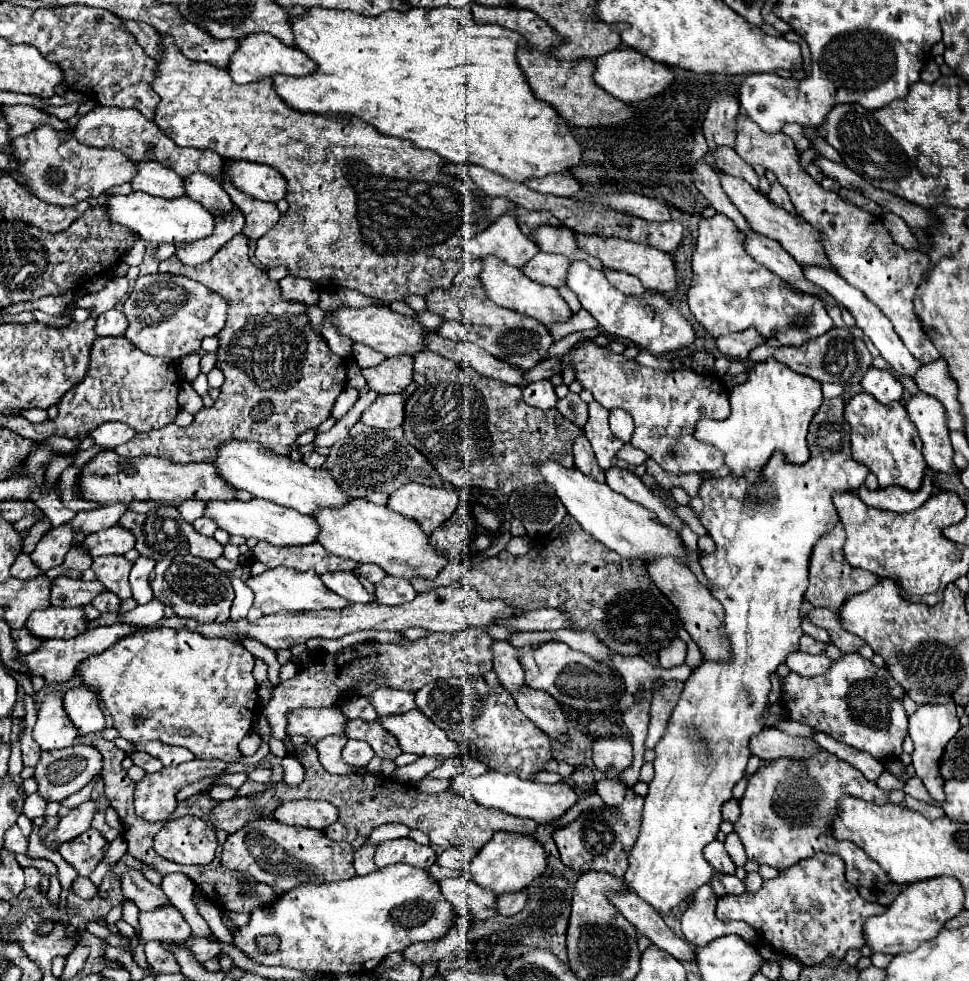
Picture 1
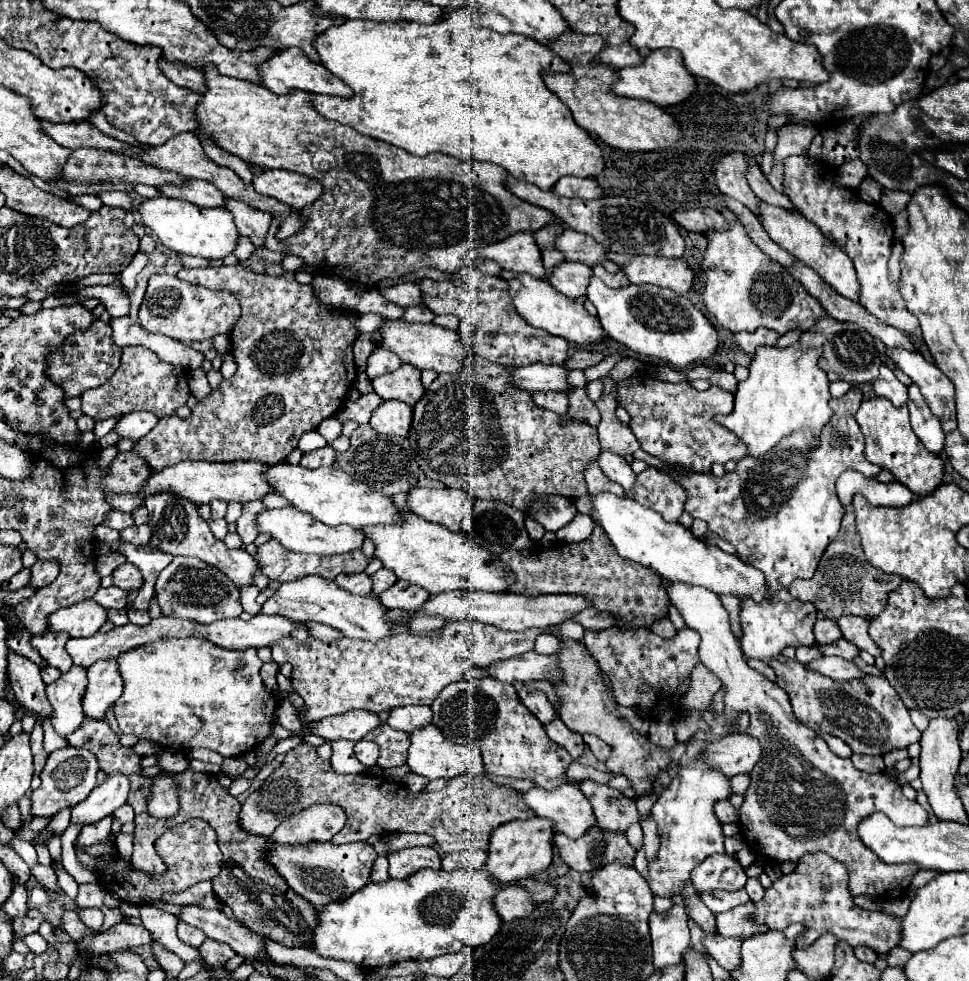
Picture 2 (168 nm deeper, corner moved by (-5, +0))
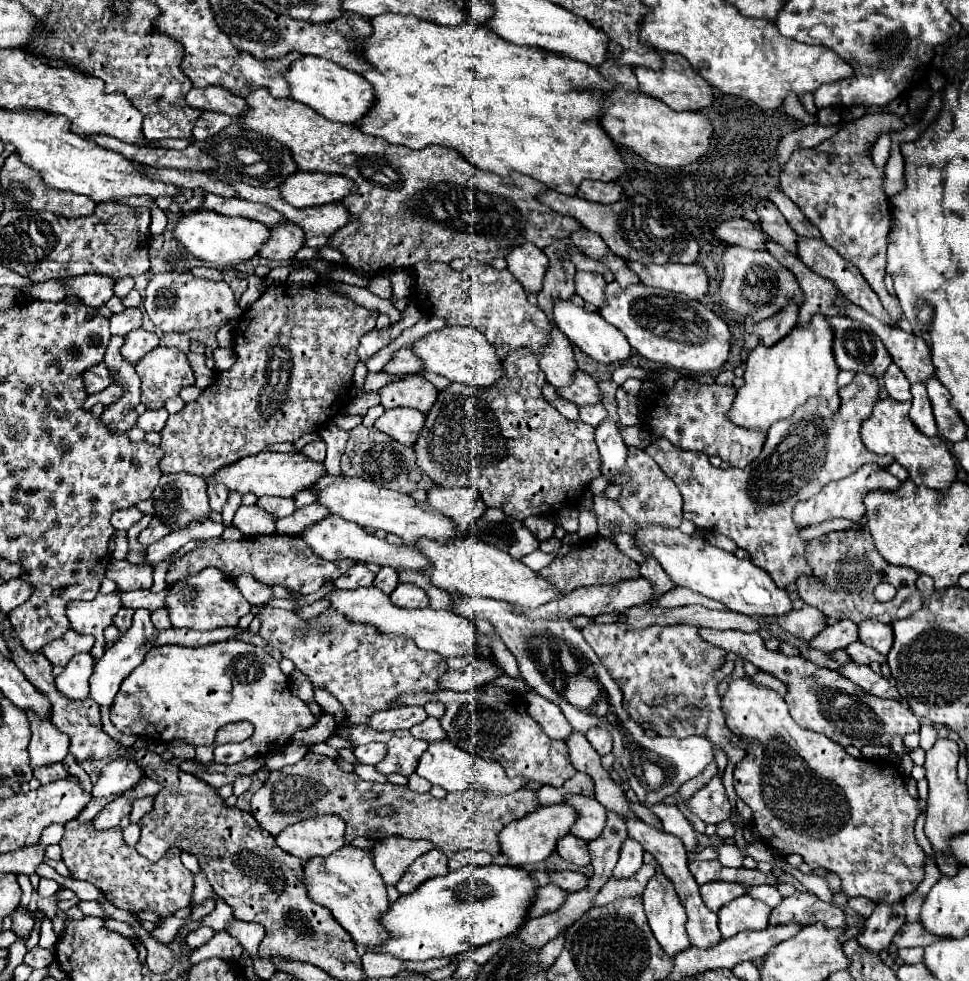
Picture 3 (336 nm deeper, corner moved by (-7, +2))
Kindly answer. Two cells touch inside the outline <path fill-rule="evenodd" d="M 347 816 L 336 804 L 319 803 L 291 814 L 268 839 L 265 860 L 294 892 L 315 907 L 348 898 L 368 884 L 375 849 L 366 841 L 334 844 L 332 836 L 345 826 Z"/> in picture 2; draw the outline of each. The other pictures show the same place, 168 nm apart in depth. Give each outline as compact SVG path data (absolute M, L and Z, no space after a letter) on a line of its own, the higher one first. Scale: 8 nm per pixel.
M319 803L291 814L271 834L280 844L330 841L345 826L347 816L336 804Z
M269 837L265 860L276 869L279 876L294 892L315 907L348 898L368 884L375 860L375 849L366 841L334 844L334 842L310 842L308 844L280 844Z

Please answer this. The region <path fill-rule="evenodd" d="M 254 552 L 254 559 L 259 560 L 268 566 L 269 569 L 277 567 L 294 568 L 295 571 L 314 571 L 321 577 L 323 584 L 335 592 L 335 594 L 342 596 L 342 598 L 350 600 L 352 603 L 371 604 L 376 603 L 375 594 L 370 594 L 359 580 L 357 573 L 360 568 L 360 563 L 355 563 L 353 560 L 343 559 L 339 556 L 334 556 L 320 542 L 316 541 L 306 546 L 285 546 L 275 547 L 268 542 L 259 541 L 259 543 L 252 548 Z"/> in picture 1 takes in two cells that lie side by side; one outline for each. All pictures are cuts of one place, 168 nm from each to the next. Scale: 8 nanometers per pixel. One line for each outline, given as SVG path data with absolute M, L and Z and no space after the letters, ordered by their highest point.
M259 541L252 548L254 559L268 566L294 568L295 571L314 571L322 576L327 572L348 571L356 573L360 563L334 556L320 542L316 541L306 546L275 547L268 542Z
M335 571L322 574L323 584L352 603L371 604L376 603L375 594L370 594L359 580L358 573L348 571Z

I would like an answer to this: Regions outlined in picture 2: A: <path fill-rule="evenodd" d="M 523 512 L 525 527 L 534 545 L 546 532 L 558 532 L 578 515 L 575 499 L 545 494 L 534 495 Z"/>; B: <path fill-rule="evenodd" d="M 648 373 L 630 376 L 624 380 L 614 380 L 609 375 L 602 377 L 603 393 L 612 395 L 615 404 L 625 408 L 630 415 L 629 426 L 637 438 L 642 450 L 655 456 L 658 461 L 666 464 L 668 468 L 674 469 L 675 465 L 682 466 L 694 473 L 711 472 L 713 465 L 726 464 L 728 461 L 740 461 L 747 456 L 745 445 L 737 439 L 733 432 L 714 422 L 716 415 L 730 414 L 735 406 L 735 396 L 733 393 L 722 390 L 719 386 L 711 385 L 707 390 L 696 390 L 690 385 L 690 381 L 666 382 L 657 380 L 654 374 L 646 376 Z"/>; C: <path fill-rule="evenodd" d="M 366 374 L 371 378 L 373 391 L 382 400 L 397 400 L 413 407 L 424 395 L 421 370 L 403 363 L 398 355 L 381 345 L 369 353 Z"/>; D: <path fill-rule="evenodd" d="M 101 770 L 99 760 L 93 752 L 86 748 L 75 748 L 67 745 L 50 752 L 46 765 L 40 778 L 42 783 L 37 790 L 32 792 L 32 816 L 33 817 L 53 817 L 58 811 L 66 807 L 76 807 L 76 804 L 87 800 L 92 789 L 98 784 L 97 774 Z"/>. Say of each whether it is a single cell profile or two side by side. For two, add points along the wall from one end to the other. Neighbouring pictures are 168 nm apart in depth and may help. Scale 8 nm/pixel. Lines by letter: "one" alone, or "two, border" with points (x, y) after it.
A: two, border (525, 517), (534, 519), (546, 531)
B: one
C: two, border (402, 362), (392, 371), (381, 373), (371, 379)
D: one

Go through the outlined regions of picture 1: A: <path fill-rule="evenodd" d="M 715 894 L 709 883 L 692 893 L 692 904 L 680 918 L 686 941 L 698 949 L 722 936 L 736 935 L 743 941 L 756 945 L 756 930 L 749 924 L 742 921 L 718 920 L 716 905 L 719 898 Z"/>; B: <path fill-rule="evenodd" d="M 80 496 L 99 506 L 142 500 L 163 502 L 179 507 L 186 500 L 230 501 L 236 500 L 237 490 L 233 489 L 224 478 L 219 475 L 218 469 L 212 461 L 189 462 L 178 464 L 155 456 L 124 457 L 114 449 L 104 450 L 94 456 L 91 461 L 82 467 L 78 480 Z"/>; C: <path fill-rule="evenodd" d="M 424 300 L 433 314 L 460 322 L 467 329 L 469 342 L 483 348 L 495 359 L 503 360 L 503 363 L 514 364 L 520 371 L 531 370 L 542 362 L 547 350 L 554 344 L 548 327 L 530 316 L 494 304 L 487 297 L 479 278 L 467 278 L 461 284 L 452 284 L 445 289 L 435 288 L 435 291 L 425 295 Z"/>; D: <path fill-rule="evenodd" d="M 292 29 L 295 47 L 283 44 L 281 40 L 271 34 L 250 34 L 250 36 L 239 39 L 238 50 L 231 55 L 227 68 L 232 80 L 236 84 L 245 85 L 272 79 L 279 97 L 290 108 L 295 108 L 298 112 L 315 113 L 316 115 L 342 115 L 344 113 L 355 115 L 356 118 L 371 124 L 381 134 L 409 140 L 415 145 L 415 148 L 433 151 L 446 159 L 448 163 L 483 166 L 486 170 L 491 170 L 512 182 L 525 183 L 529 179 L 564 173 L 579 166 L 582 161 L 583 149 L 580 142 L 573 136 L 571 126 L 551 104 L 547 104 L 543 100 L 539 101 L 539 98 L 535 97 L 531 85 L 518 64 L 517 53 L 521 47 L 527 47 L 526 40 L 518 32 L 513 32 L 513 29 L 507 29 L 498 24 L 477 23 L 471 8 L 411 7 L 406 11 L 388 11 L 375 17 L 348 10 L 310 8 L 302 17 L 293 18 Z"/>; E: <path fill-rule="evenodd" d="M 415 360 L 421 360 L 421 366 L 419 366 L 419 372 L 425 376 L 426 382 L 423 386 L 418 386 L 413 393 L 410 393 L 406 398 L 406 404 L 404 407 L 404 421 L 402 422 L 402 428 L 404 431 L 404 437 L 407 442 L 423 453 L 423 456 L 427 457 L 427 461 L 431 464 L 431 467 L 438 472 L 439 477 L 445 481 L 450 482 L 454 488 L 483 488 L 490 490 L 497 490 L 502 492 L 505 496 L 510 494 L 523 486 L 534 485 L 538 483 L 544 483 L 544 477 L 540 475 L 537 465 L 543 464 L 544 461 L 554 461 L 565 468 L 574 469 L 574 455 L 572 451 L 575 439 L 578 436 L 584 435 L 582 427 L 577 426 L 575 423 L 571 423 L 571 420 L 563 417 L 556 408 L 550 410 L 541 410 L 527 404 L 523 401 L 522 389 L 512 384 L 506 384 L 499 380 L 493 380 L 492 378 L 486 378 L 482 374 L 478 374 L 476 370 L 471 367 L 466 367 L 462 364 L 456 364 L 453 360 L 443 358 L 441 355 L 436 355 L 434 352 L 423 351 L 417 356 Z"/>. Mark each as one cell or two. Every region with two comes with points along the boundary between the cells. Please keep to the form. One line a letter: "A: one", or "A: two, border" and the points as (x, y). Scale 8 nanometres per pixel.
A: one
B: one
C: one
D: two, border (295, 47), (298, 47), (317, 66), (315, 70), (300, 77), (278, 74), (271, 78)
E: one

